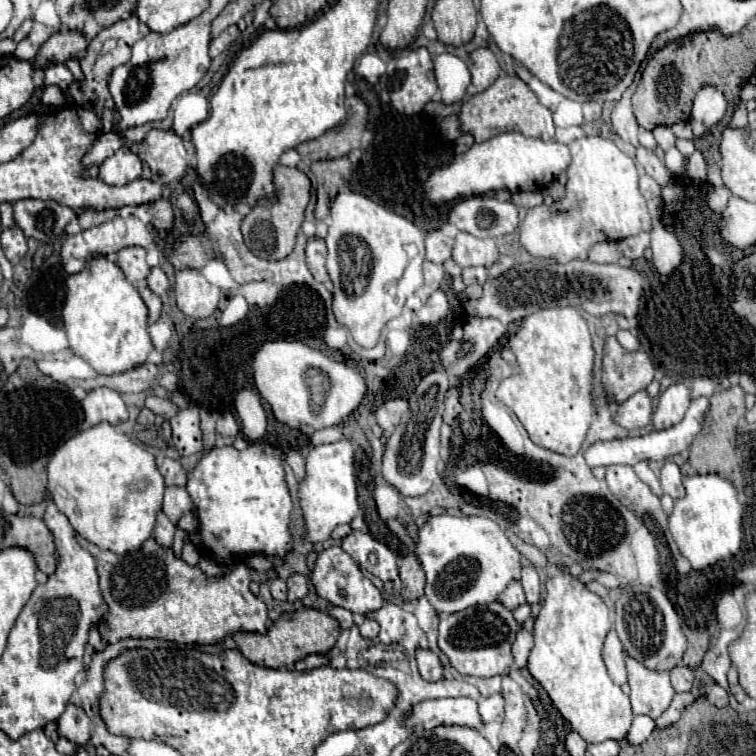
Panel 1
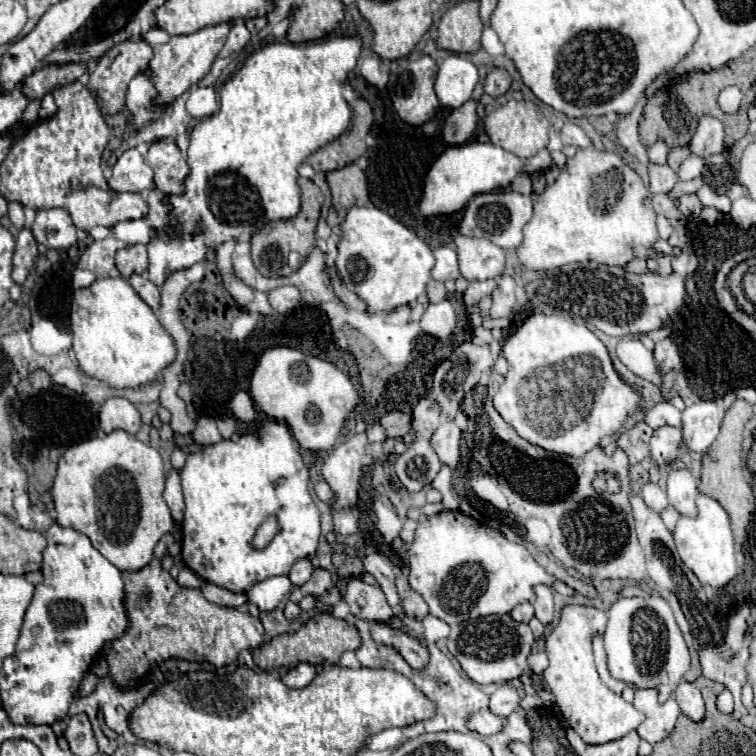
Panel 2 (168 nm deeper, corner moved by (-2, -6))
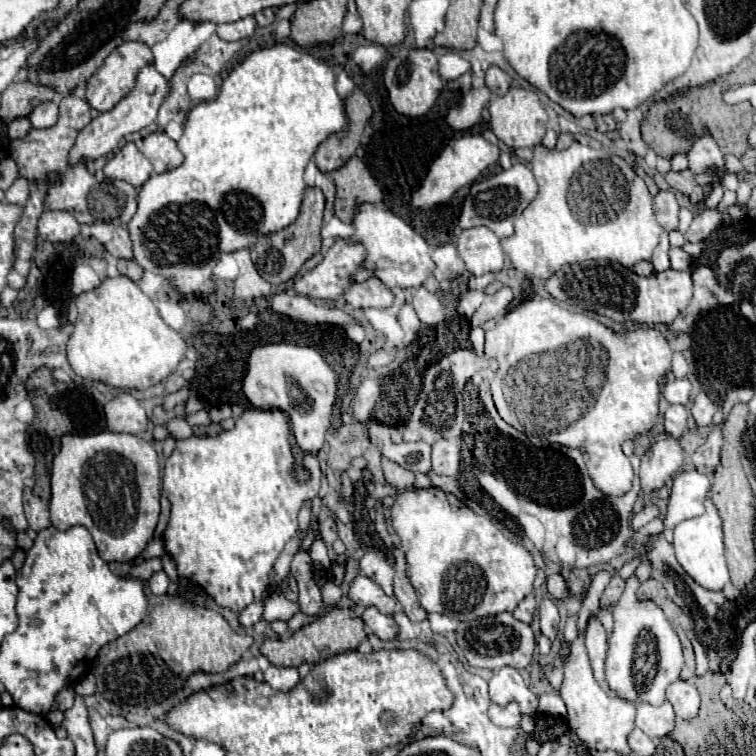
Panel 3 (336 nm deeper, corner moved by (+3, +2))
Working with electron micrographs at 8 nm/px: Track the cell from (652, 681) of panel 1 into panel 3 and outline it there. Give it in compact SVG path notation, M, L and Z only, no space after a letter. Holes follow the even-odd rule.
M647 702L637 704L637 720L635 726L641 728L649 738L659 740L667 736L673 730L675 724L675 712L669 702L663 706L651 706Z

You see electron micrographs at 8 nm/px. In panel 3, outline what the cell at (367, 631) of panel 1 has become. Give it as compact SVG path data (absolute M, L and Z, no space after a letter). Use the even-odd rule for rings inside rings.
M367 608L363 614L363 622L367 622L367 626L371 628L371 632L381 638L381 640L395 640L399 636L399 626L393 620L393 616L381 614L377 608Z

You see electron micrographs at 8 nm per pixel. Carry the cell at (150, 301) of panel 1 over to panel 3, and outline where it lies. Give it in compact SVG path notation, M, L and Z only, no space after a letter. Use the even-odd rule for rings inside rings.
M119 260L117 268L119 268L119 274L131 278L133 282L139 282L143 278L143 268L133 260Z

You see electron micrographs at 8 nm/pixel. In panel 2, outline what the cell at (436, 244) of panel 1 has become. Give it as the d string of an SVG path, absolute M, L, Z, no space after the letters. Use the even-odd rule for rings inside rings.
M440 246L434 250L434 256L436 256L436 264L432 270L434 280L446 282L446 280L456 280L460 276L458 256L454 246Z

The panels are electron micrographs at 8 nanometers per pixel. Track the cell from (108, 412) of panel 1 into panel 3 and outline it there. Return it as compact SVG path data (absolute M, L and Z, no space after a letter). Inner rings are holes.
M127 392L109 400L103 406L103 410L105 410L107 430L111 432L141 434L147 428L147 416L141 402Z

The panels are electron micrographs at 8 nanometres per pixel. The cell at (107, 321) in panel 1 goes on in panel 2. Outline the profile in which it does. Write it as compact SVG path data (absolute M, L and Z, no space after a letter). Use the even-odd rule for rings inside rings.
M98 278L92 286L76 290L70 310L70 326L74 334L74 354L86 376L98 378L112 388L140 388L160 378L160 372L176 358L176 346L172 336L158 322L152 308L134 292L134 288L122 278Z

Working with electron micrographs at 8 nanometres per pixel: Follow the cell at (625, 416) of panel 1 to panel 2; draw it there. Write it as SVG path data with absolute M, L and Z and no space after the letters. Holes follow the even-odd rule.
M662 402L662 404L656 404L650 412L646 412L644 416L644 422L650 426L650 428L660 428L660 426L676 426L680 428L682 426L682 412L676 410L672 404L668 402Z

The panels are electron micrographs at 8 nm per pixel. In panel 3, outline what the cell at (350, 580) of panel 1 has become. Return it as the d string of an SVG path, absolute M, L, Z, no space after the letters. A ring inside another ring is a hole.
M359 574L349 588L349 598L361 606L375 606L383 614L393 614L395 598L385 596L385 592L367 576Z

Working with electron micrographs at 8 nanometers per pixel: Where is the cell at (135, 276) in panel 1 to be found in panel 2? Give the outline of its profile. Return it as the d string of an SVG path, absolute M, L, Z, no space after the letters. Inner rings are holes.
M134 244L120 248L116 252L116 268L122 278L130 278L130 274L144 274L148 270L148 252L144 244Z

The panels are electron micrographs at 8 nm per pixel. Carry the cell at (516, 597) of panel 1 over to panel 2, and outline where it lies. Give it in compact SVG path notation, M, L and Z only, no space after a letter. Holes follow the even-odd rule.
M524 602L524 604L518 604L510 616L516 620L516 622L530 622L530 618L534 616L534 606L530 602Z

